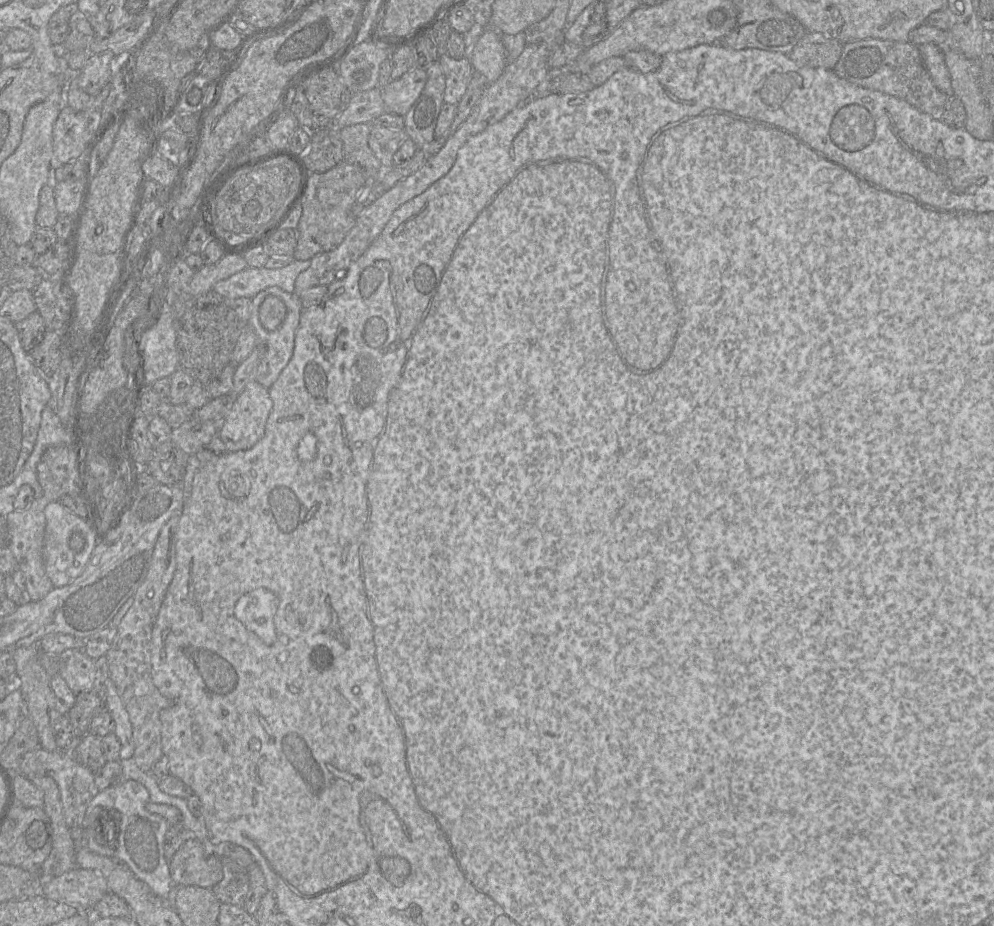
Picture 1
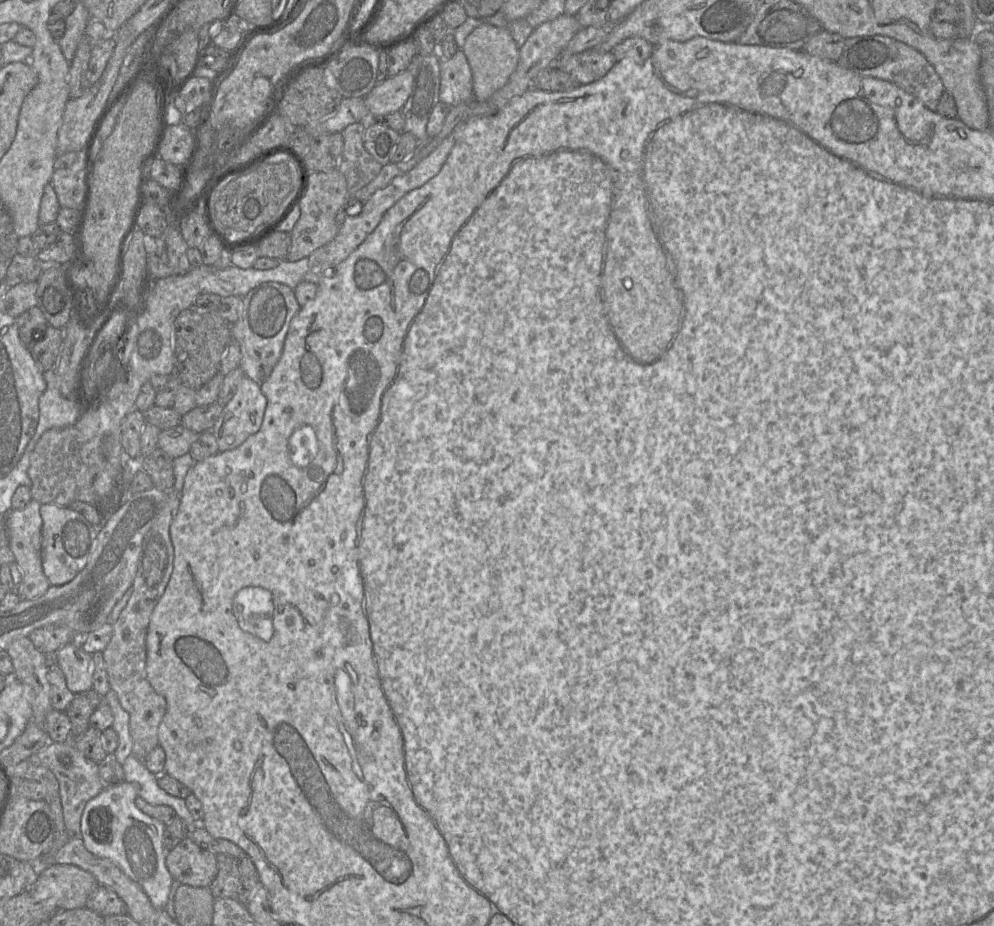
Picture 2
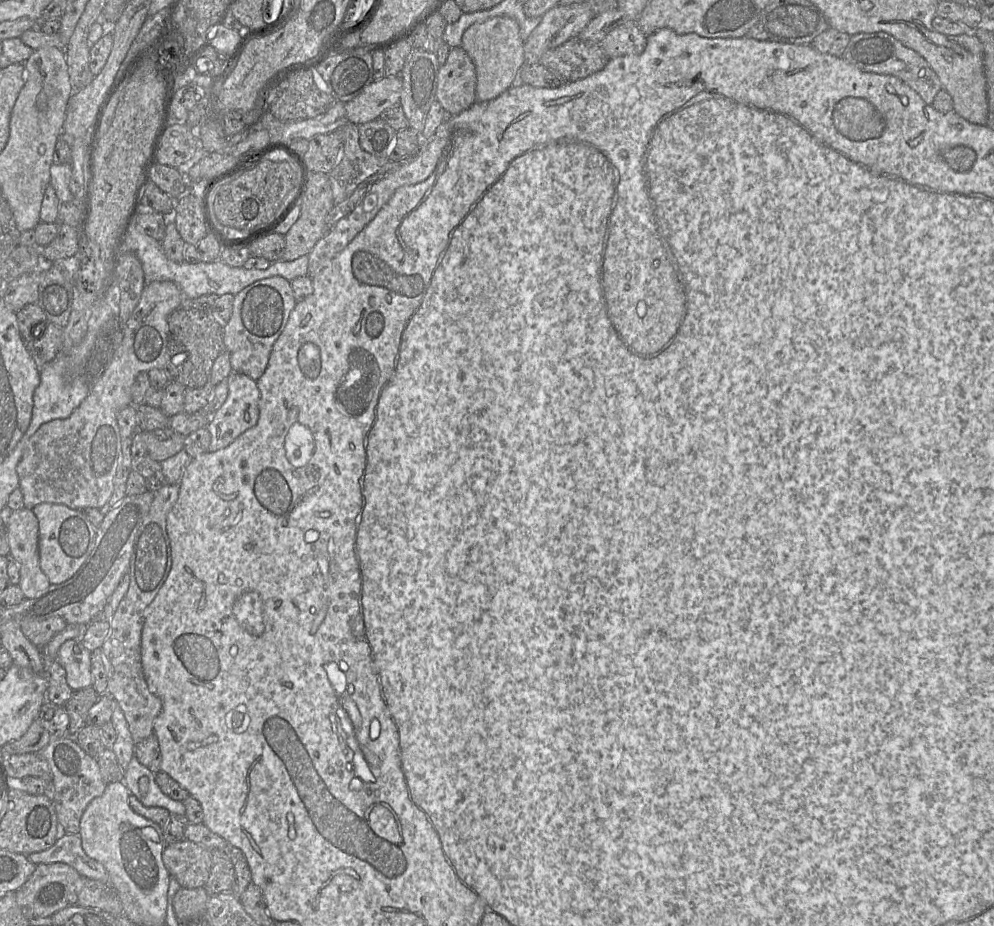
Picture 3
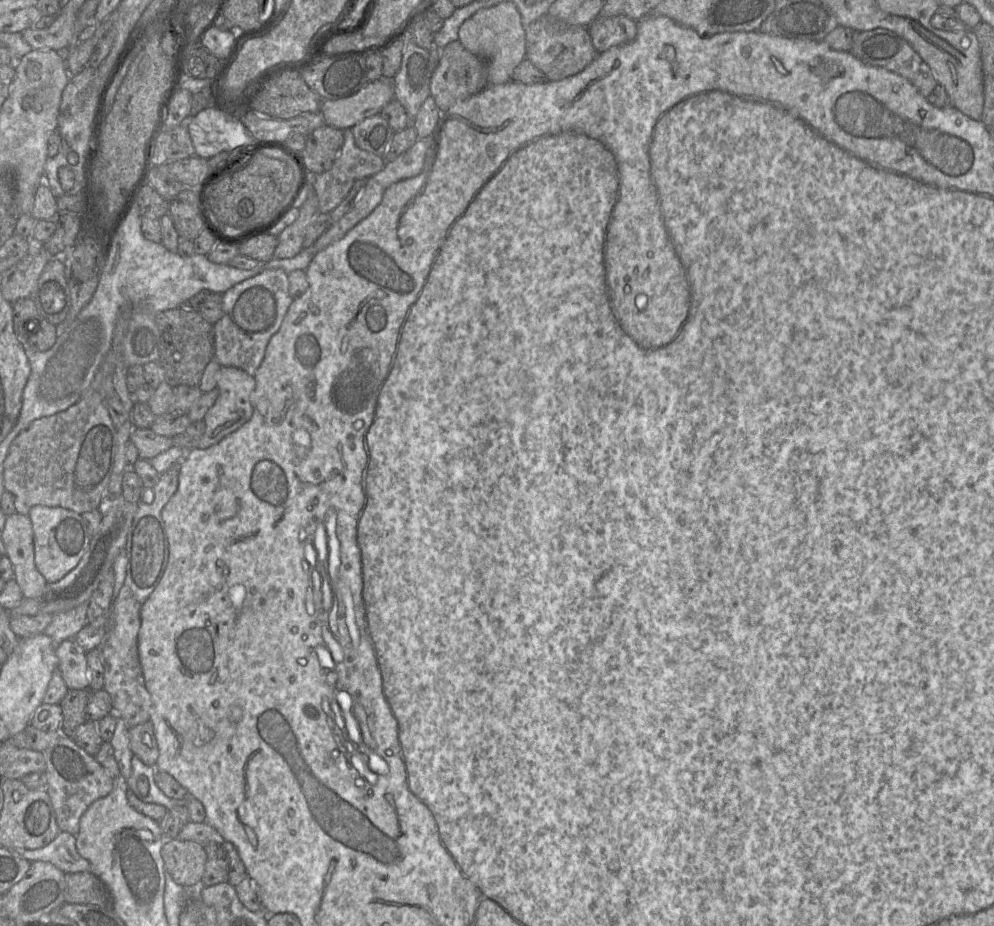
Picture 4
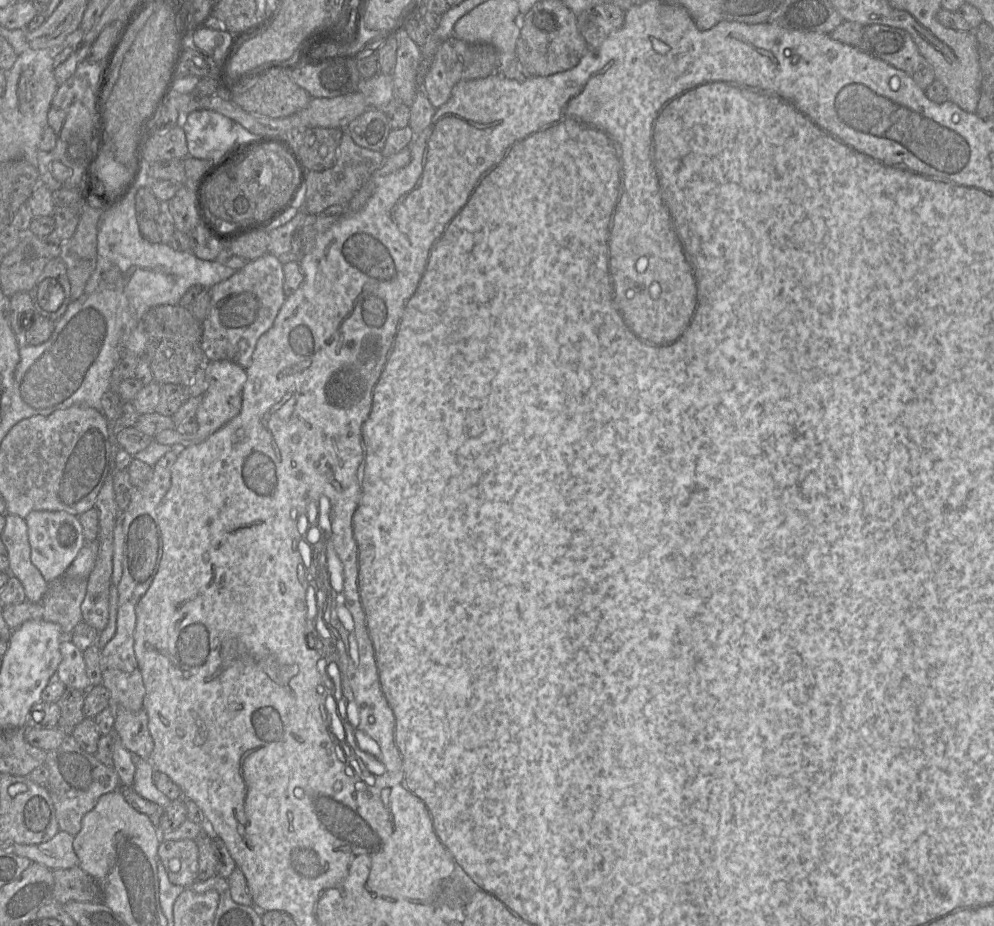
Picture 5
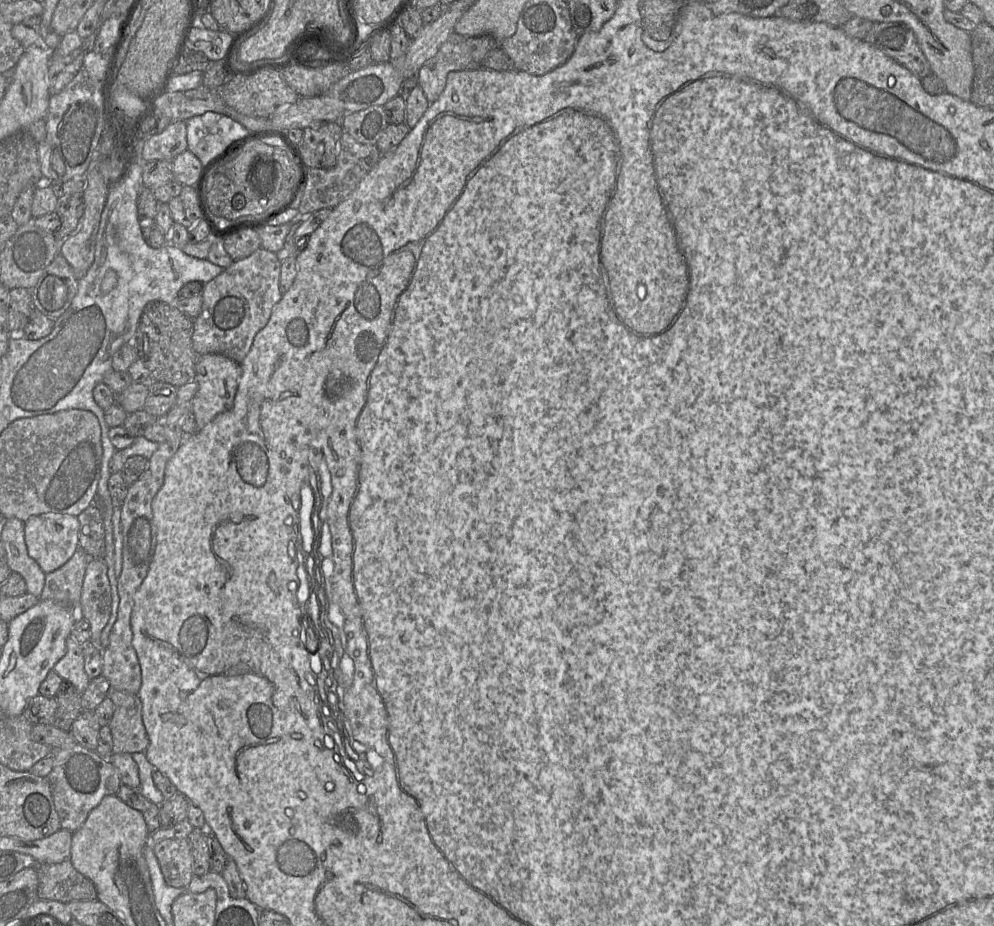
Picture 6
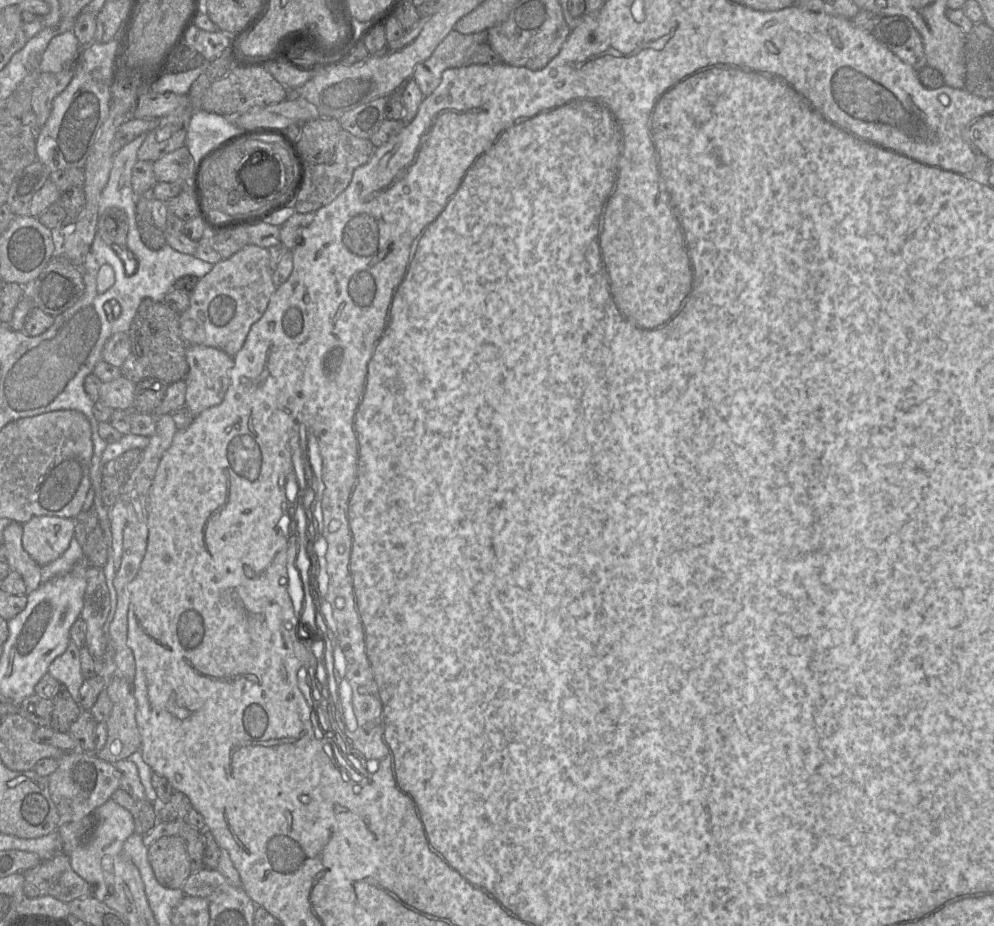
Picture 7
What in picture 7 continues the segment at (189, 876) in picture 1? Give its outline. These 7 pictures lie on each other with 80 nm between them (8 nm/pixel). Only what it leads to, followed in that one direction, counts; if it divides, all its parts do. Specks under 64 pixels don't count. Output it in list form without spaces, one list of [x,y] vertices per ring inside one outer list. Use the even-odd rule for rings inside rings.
[[[164,836],[152,843],[147,858],[156,880],[165,888],[181,889],[191,874],[186,845],[179,836]]]

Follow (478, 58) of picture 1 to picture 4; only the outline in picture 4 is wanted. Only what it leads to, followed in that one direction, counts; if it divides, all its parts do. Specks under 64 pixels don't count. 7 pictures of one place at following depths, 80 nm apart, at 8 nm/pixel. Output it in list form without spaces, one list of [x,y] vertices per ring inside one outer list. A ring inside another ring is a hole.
[[[508,1],[478,10],[465,20],[458,31],[459,41],[487,65],[487,86],[512,80],[514,69],[526,59],[526,37],[517,7]]]

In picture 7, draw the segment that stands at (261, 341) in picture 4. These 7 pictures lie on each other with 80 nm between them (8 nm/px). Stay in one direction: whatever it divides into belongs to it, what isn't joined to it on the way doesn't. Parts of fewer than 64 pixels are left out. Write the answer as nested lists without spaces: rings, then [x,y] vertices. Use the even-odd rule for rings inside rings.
[[[247,244],[231,257],[213,264],[212,270],[201,277],[190,294],[189,307],[180,313],[180,330],[187,344],[198,344],[218,348],[234,357],[242,348],[251,326],[265,313],[272,295],[276,291],[270,267],[270,252],[254,244]]]

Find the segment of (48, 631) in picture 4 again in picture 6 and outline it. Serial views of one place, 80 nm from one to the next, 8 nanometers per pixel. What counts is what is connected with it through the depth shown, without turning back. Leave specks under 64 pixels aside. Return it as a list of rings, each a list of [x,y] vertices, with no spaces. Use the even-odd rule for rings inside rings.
[[[79,547],[64,565],[46,574],[39,598],[52,600],[78,611],[88,561],[88,555]]]

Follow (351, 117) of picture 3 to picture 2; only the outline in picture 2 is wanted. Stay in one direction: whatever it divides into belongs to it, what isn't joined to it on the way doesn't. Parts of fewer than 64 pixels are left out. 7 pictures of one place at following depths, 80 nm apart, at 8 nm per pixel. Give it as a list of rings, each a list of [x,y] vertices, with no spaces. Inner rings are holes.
[[[407,69],[393,77],[387,77],[364,97],[369,119],[396,111],[402,111],[413,88],[413,75]]]

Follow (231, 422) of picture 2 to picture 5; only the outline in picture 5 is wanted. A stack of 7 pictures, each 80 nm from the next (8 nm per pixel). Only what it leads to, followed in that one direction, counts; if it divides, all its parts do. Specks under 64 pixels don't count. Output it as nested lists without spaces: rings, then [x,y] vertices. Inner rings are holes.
[[[228,360],[207,361],[203,368],[208,381],[208,388],[202,395],[201,403],[195,415],[198,422],[197,432],[194,434],[185,434],[176,428],[165,429],[154,436],[154,440],[158,443],[169,445],[177,450],[187,446],[197,445],[205,441],[210,435],[222,428],[240,413],[242,409],[243,387],[247,380],[246,369]]]

